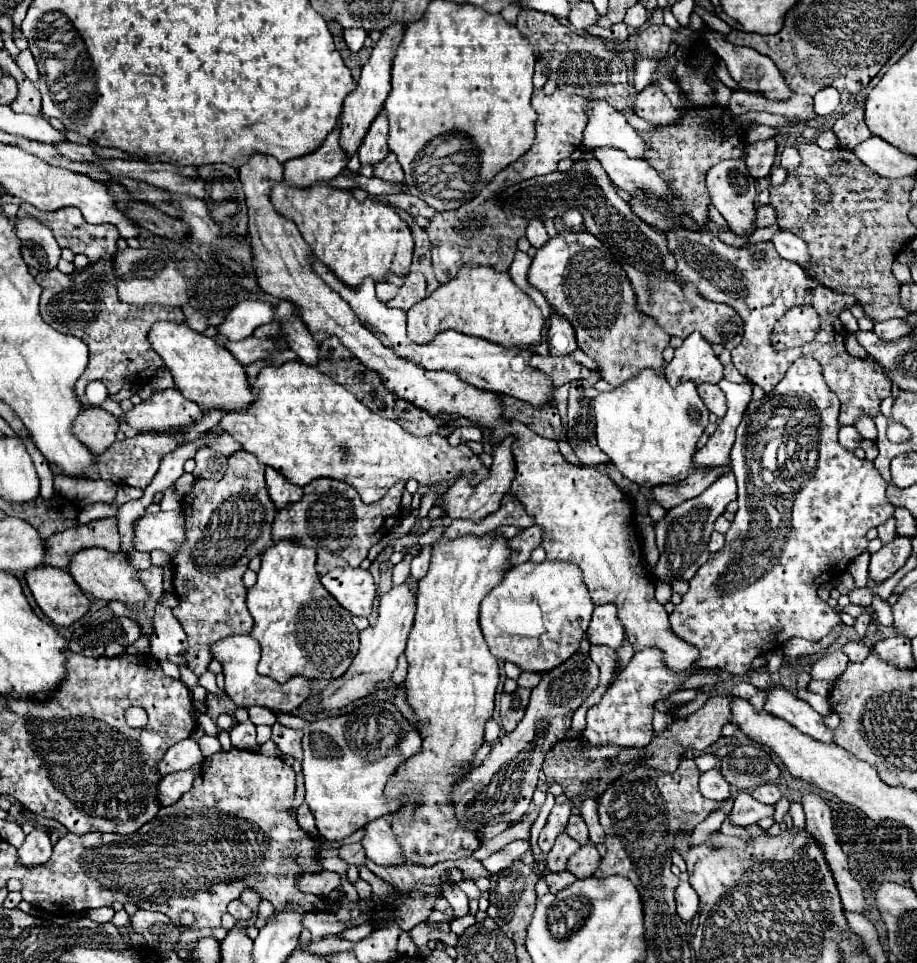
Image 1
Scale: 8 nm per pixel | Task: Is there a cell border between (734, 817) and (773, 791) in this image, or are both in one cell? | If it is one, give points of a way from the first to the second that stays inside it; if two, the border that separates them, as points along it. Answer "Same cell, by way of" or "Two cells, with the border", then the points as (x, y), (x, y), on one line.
Two cells, with the border (749, 791), (753, 799), (760, 801), (762, 804), (775, 806)

